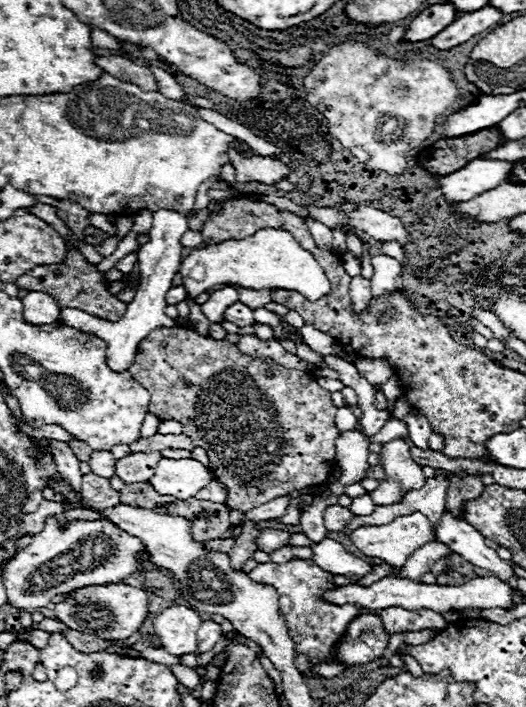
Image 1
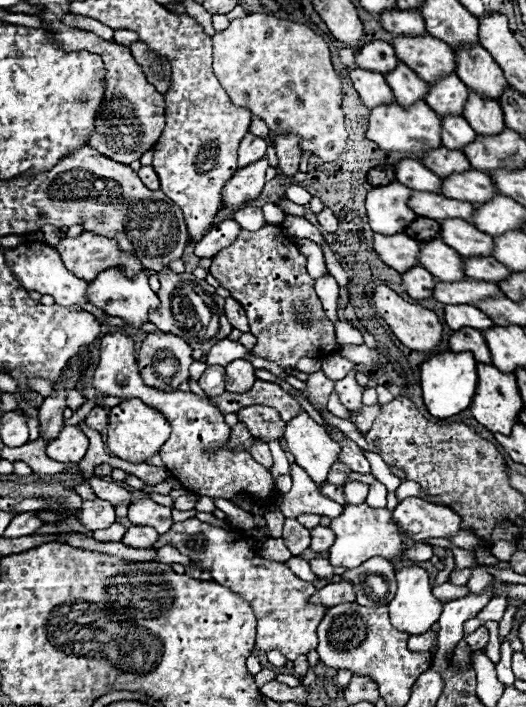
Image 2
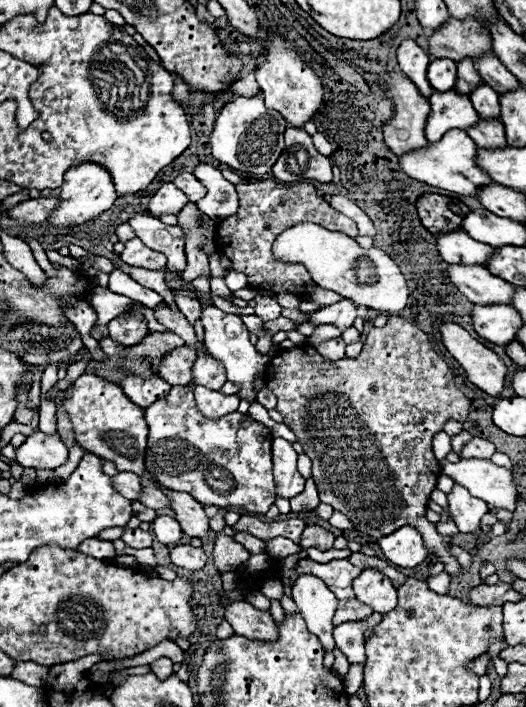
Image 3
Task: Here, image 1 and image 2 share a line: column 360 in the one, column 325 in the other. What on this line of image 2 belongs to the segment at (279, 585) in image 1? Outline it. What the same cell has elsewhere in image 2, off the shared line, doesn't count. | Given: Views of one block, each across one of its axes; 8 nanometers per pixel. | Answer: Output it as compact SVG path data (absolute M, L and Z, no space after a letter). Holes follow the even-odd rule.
M190 518L172 524L172 528L156 540L156 548L166 544L174 546L178 552L190 556L198 568L210 572L214 582L222 582L222 586L228 586L234 594L250 602L258 620L256 648L262 652L280 650L288 660L294 660L300 654L308 654L312 648L316 648L316 626L326 614L324 606L308 604L308 598L316 592L316 588L292 574L288 566L264 560L258 550L250 548L246 538L240 534L240 530L224 530L200 522L198 518Z

